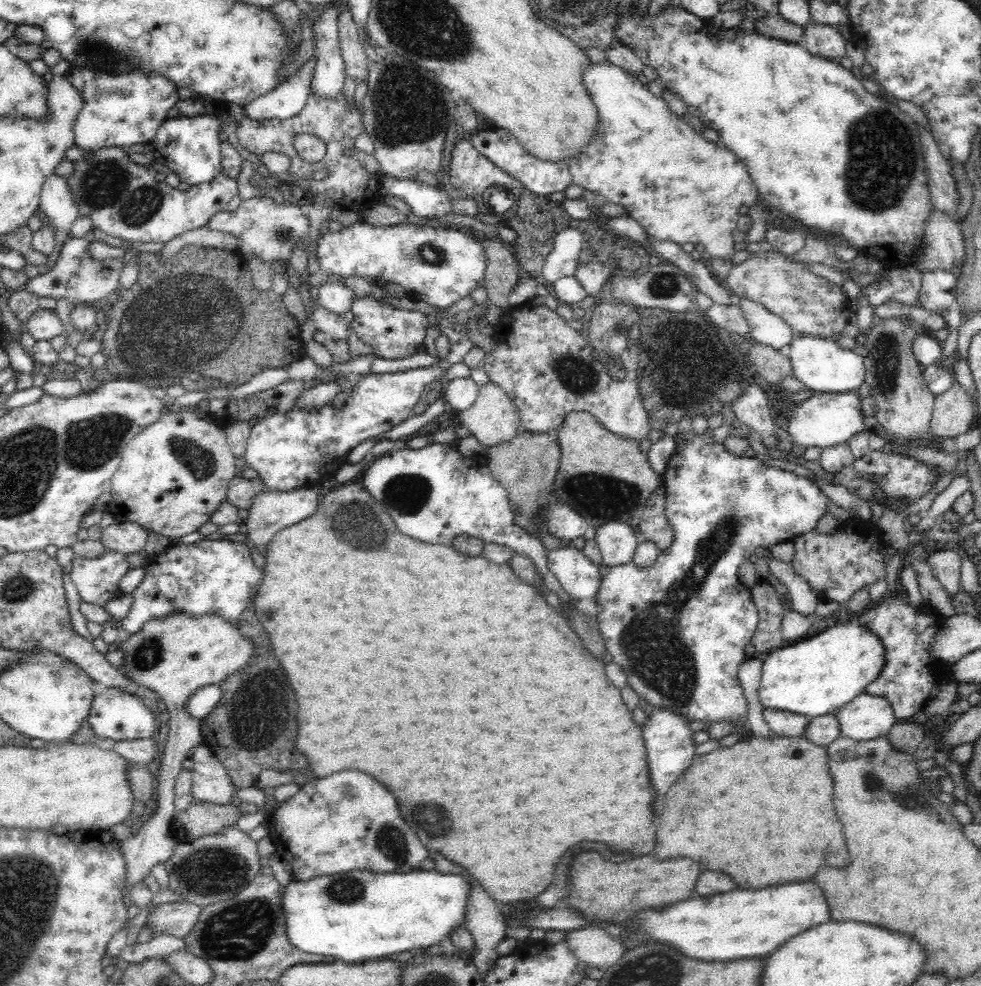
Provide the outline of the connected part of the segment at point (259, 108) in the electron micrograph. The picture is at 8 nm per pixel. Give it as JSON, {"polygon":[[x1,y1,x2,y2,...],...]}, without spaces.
{"polygon":[[316,55,311,56,294,76,288,77,274,92,252,100,251,104,244,107,248,121,287,120,298,116,306,107,311,94,311,80,317,61]]}

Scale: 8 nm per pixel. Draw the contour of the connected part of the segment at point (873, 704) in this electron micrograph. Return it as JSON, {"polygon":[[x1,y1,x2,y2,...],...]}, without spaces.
{"polygon":[[865,692,834,712,839,734,858,742,886,736,896,722,890,703]]}

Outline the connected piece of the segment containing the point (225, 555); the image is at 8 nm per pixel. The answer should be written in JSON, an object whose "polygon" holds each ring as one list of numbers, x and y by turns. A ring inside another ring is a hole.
{"polygon":[[224,539,171,544,161,554,152,555,145,567,142,582,132,590,132,604,120,622,121,632,124,635,134,634,150,620,164,620,177,613,191,618,217,614,232,626,238,627,240,616,248,608,253,592,262,582,263,572,252,563,251,556,244,542],[162,574,174,576,174,582,158,584]]}

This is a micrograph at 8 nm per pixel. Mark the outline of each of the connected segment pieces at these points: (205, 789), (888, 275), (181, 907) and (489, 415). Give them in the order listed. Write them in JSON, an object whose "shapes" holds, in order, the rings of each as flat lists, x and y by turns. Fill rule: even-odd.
{"shapes":[[[204,744,193,748,188,760,191,771,189,795,194,803,211,802,226,806,234,796,233,784,222,763]],[[912,264,889,268,889,270,884,268,880,278,862,288,859,294,874,308,887,300,917,306,921,278,922,274]],[[172,901,153,905,150,909,144,929,150,929,152,938,158,936,172,936,184,939,191,932,201,908,190,902]],[[493,382,480,385,476,402,460,412,460,422,484,448,510,442,521,429,519,411]]]}

